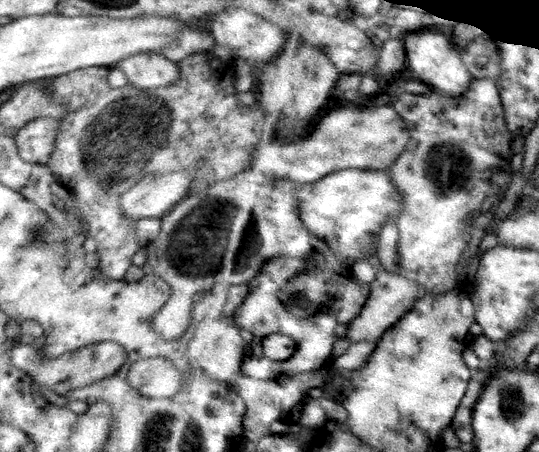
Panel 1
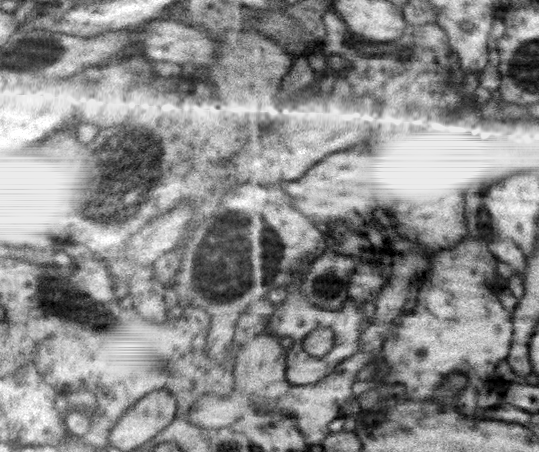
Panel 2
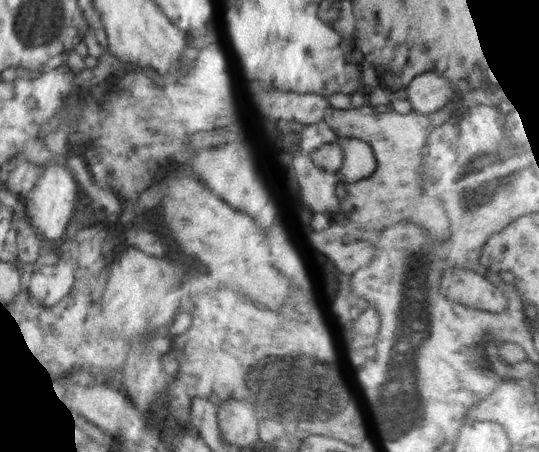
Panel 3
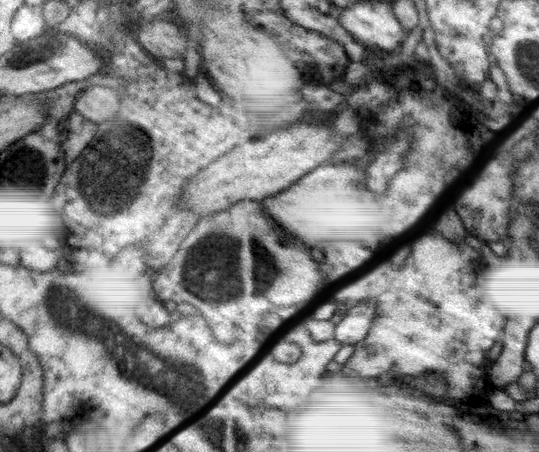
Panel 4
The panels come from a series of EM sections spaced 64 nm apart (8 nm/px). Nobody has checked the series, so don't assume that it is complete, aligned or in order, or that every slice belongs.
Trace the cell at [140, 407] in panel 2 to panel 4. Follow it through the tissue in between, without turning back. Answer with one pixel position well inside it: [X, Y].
[145, 436]

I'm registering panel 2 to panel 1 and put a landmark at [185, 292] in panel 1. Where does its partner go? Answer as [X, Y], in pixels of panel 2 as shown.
[222, 315]

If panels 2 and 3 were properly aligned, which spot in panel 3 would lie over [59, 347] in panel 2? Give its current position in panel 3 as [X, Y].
[453, 392]

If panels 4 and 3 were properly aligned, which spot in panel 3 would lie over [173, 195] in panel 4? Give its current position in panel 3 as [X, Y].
[295, 326]

